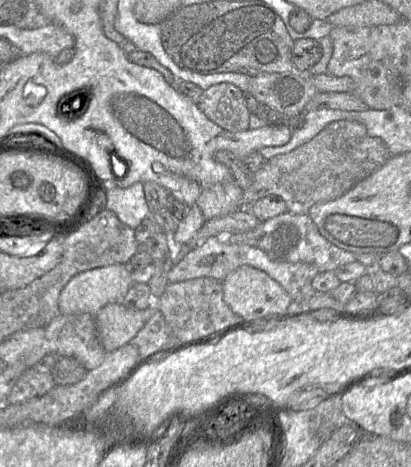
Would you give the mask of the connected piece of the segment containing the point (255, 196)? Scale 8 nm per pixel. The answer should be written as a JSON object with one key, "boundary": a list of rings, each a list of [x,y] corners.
{"boundary":[[[353,120],[332,122],[309,142],[289,153],[276,155],[259,167],[253,173],[252,184],[243,192],[242,208],[249,208],[262,197],[276,195],[284,200],[289,212],[308,215],[314,204],[334,200],[344,195],[359,181],[382,167],[391,156],[385,143],[380,138],[370,136],[362,123]]]}

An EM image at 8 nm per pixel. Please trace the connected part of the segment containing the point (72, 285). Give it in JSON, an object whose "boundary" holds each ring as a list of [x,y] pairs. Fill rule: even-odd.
{"boundary":[[[129,263],[114,264],[87,270],[75,275],[63,288],[59,296],[60,312],[65,315],[88,313],[95,316],[104,306],[119,303],[135,282],[150,279],[150,266],[143,270],[132,270]]]}

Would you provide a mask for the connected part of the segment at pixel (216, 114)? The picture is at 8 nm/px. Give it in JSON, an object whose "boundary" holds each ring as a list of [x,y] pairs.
{"boundary":[[[231,83],[212,85],[203,91],[200,109],[216,125],[229,131],[250,129],[245,93]]]}

